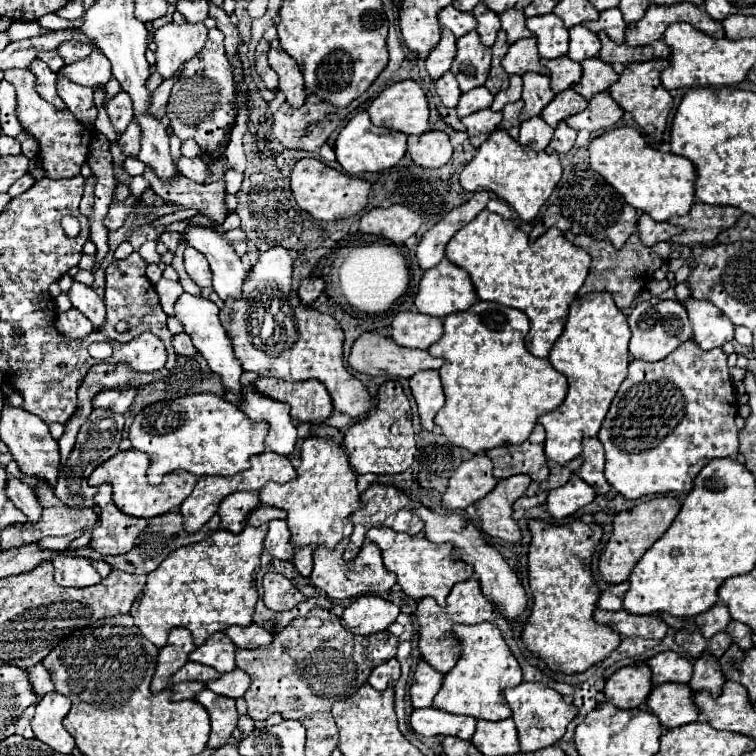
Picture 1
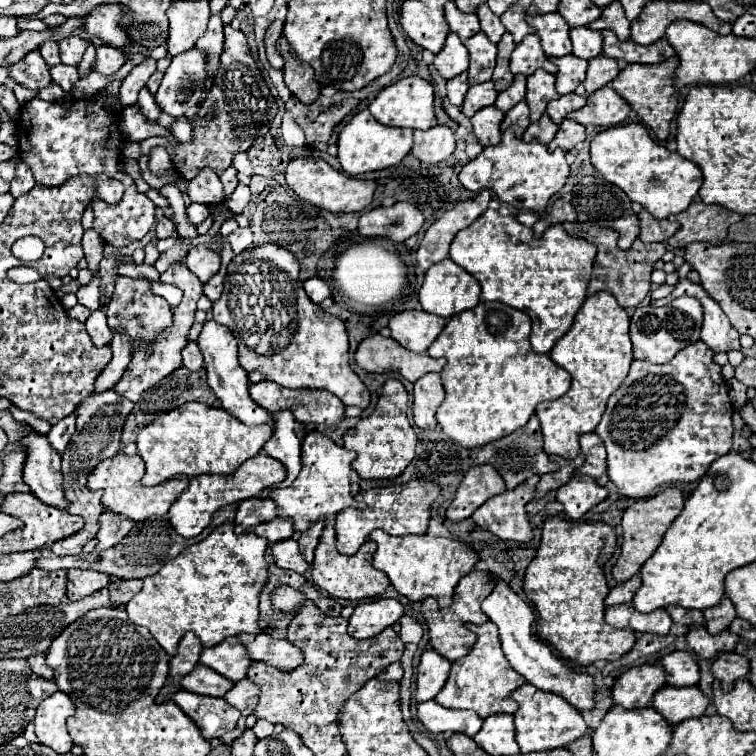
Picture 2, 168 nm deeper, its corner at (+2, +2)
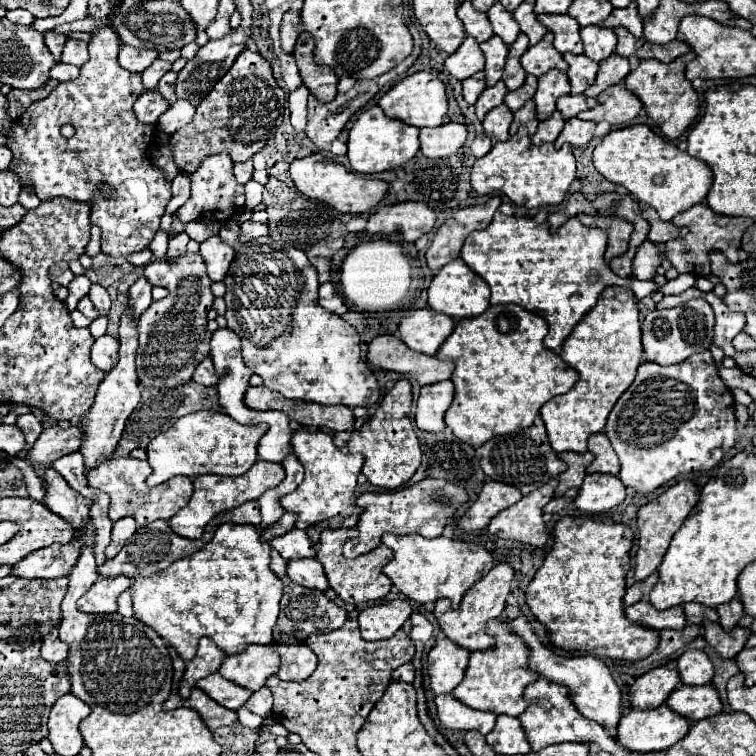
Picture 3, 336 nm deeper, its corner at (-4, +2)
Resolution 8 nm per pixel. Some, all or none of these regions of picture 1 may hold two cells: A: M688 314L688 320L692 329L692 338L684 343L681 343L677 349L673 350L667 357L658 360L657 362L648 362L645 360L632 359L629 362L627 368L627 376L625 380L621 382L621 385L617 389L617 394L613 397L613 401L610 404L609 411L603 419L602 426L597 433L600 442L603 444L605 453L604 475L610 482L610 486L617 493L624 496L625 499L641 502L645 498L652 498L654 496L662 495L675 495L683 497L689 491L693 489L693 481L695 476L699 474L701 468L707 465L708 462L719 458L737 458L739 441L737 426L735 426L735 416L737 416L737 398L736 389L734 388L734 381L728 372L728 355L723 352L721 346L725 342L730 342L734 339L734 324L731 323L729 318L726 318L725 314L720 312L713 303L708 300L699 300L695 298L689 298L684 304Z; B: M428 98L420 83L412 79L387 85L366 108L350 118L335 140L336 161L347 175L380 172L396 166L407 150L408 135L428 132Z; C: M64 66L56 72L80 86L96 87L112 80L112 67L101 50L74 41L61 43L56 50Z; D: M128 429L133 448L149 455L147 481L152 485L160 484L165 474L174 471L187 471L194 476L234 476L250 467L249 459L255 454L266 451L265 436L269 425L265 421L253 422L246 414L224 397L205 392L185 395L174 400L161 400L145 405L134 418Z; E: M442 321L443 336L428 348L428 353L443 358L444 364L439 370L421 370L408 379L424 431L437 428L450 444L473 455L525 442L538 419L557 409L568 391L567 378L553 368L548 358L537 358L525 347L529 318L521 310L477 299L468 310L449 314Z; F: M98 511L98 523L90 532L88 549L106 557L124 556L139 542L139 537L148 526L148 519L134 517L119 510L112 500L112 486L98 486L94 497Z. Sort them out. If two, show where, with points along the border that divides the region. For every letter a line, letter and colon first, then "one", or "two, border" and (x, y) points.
A: two, border (690, 340), (703, 349), (720, 347)
B: two, border (366, 110), (369, 119), (375, 125), (401, 131), (407, 135)
C: two, border (92, 51), (84, 57), (64, 65)
D: one
E: two, border (438, 370), (445, 400), (433, 418), (436, 427)
F: one

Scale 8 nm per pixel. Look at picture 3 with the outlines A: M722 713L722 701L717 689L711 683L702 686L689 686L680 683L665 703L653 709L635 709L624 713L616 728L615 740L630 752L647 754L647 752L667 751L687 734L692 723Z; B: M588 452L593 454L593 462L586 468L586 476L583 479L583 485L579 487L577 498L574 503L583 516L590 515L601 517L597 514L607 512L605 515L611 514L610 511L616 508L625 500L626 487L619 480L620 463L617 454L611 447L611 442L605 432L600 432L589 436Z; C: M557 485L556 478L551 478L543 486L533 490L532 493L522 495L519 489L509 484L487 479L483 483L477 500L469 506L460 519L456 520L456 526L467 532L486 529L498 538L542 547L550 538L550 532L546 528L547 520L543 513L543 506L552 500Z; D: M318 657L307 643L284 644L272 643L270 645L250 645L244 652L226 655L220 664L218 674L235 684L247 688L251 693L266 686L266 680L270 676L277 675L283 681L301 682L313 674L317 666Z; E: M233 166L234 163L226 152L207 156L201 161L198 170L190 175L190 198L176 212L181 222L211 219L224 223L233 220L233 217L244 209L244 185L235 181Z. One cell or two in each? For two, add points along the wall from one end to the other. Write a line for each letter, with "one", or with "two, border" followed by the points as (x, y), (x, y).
A: two, border (663, 703), (673, 711), (683, 715), (691, 723)
B: two, border (586, 475), (588, 473), (603, 472), (613, 473), (617, 476)
C: two, border (522, 495), (514, 503), (499, 511), (488, 522), (486, 529)
D: two, border (269, 646), (275, 650), (279, 658), (276, 674)
E: one

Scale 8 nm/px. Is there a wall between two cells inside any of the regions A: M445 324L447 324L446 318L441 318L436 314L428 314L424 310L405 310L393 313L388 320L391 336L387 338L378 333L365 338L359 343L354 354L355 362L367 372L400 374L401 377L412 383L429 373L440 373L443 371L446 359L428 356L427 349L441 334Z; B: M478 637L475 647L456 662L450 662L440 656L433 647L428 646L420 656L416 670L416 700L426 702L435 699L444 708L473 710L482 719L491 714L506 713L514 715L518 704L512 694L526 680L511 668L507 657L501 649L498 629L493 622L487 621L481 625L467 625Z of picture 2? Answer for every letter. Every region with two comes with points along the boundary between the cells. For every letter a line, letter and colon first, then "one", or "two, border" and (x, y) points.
A: two, border (389, 337), (392, 337), (412, 351), (426, 353)
B: two, border (452, 662), (448, 678), (434, 698)

